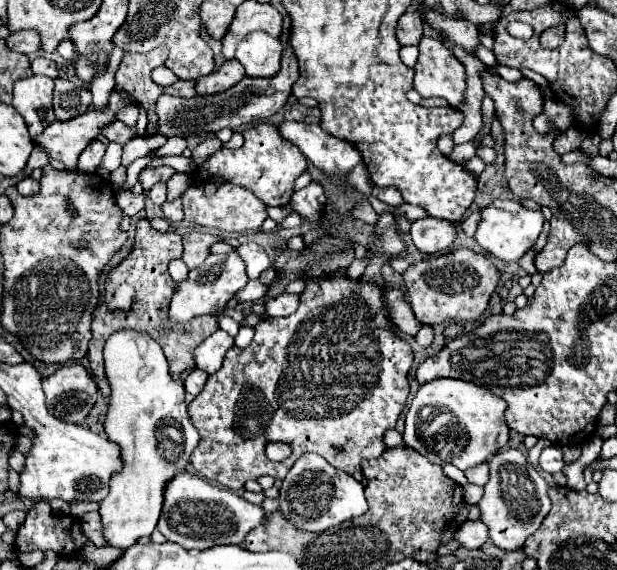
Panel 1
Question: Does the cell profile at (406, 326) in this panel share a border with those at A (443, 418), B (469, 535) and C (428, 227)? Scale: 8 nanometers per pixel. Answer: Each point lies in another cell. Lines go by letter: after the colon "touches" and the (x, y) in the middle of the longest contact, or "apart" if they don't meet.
A: apart
B: apart
C: apart

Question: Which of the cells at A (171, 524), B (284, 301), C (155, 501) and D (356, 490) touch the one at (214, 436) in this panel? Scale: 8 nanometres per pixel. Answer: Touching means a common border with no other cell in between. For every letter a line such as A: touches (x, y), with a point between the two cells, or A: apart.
A: touches (215, 483)
B: touches (289, 314)
C: touches (196, 428)
D: touches (320, 456)

